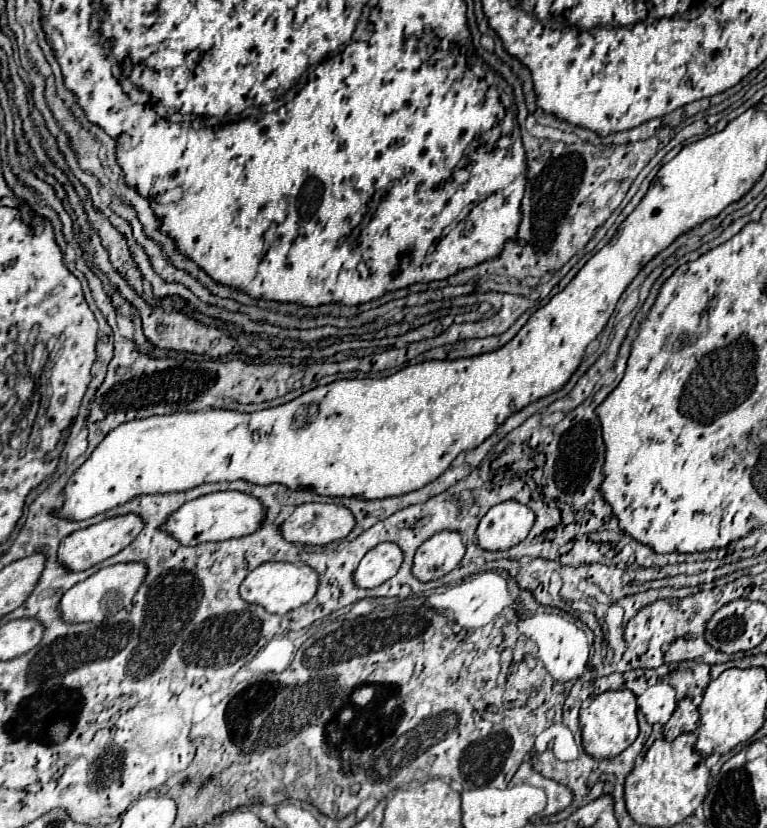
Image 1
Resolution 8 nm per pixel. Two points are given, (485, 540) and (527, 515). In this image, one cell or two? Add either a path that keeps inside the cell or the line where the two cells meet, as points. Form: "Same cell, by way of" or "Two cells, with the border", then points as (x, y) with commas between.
Same cell, by way of (506, 535)

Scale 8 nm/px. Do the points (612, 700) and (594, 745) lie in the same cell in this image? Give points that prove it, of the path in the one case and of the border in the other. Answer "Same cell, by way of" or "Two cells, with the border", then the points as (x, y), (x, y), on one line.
Same cell, by way of (605, 723), (600, 742)

